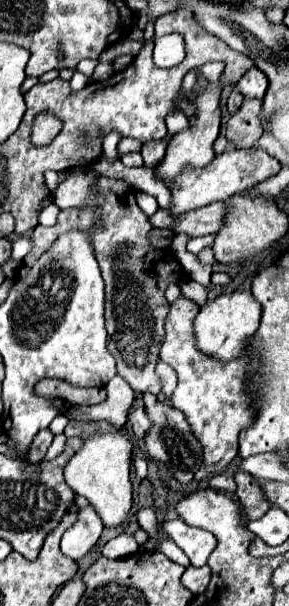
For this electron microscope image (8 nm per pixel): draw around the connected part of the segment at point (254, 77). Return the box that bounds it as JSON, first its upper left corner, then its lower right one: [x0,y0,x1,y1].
[238,66,268,100]

